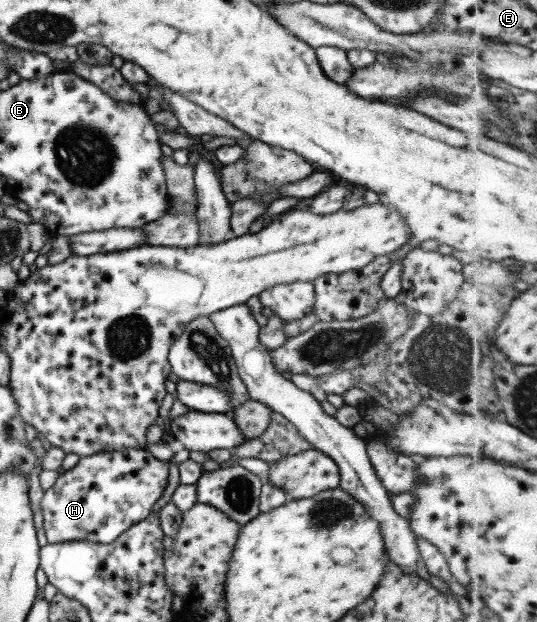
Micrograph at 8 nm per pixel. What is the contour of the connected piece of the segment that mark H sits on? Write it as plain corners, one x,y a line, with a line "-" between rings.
123,448
80,457
73,469
62,473
42,498
43,528
47,541
50,544
70,541
108,544
114,541
129,526
143,521
150,514
150,509
158,502
168,484
168,466
168,462
156,459
146,448

